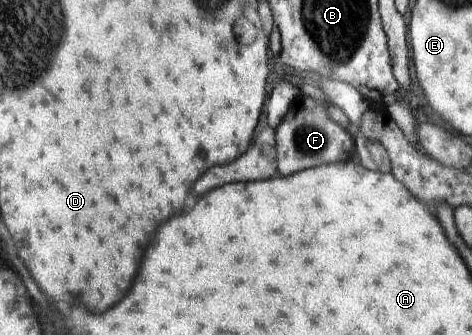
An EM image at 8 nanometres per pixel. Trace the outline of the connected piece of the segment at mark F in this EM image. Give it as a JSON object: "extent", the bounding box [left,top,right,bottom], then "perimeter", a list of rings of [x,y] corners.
{"extent":[275,93,355,176],"perimeter":[[[300,93],[293,99],[290,109],[275,129],[277,145],[277,171],[289,176],[322,164],[348,161],[355,154],[354,138],[327,113],[326,106]]]}

